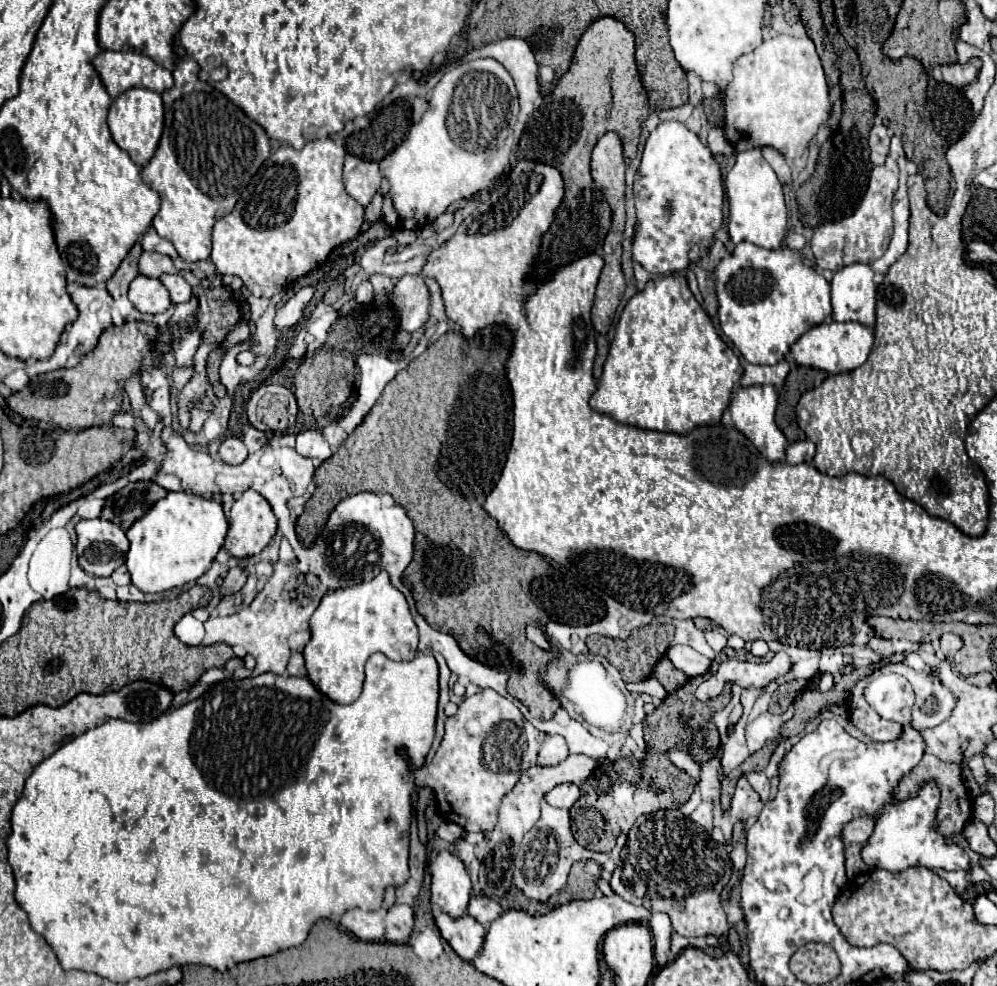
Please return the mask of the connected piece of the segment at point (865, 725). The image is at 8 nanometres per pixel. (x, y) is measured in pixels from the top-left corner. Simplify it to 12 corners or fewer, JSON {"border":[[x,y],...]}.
{"border":[[867,679],[851,689],[851,723],[873,741],[897,739],[898,723],[885,721],[863,699]]}

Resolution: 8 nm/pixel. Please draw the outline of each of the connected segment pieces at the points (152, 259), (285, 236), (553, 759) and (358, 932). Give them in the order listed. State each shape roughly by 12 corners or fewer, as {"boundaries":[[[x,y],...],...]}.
{"boundaries":[[[143,253],[139,271],[147,277],[175,273],[171,257]],[[281,145],[213,227],[271,299],[359,235],[345,147]],[[553,735],[543,743],[537,765],[553,767],[565,761],[565,739]],[[387,887],[375,911],[349,909],[341,925],[361,941],[381,941],[383,917],[395,901]]]}

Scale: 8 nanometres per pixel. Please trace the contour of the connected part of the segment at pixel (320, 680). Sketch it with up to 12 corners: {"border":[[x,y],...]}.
{"border":[[387,571],[331,589],[309,619],[307,679],[361,695],[369,655],[417,657],[419,631]]}

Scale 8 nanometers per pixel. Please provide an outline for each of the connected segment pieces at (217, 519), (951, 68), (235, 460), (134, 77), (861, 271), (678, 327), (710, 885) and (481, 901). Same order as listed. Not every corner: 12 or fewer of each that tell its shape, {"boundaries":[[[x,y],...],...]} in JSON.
{"boundaries":[[[167,493],[127,531],[143,593],[197,581],[227,535],[221,503]],[[980,59],[967,65],[943,65],[939,71],[947,83],[963,90],[975,81]],[[239,437],[221,443],[223,463],[239,465],[247,459],[247,447]],[[101,51],[93,67],[111,99],[131,87],[161,93],[169,69],[135,51]],[[853,263],[831,279],[833,321],[875,325],[869,265]],[[679,275],[625,305],[589,405],[685,435],[743,367]],[[681,815],[635,821],[611,889],[683,937],[729,931],[725,845]],[[471,895],[467,913],[483,927],[503,913],[497,899]]]}

